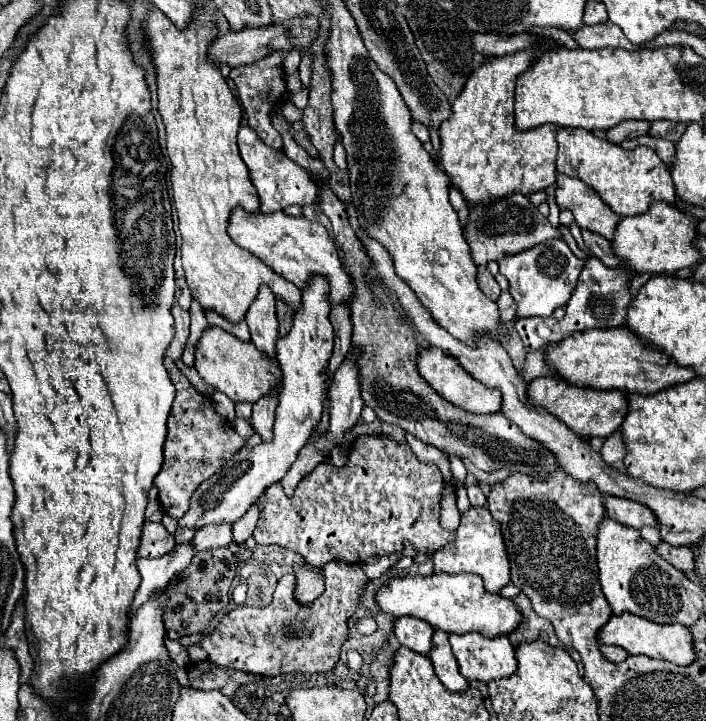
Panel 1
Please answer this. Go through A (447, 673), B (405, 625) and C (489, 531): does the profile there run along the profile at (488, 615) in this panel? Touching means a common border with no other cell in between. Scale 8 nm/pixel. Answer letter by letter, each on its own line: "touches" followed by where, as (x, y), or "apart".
A: touches (443, 630)
B: touches (419, 618)
C: touches (470, 573)

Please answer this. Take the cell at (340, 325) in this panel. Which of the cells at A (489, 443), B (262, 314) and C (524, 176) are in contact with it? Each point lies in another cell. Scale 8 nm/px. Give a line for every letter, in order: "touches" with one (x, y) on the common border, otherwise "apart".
A: touches (351, 326)
B: apart
C: apart

